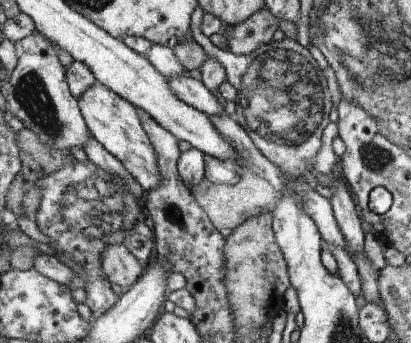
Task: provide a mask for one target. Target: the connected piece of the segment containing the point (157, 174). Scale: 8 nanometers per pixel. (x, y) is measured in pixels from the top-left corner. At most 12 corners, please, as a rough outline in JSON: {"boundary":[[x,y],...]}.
{"boundary":[[100,82],[78,102],[91,136],[146,190],[162,180],[136,106]]}

